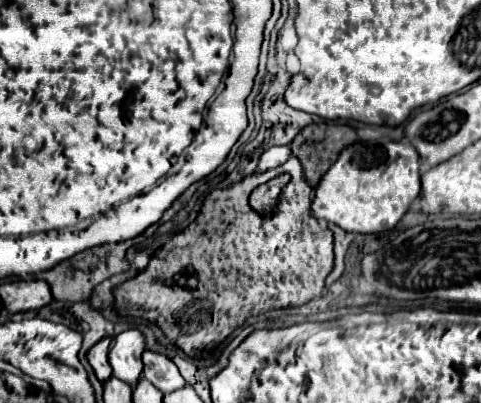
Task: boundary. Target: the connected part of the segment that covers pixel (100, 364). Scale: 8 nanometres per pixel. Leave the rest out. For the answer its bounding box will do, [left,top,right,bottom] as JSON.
[87,336,111,382]

